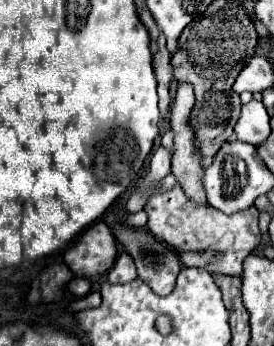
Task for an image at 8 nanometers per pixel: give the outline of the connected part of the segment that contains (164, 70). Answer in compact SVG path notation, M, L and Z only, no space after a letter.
M159 35L159 51L155 55L155 75L157 75L157 81L159 81L159 109L162 115L162 120L167 121L169 119L169 83L173 79L173 65L169 63L169 53L165 51L165 39L163 35Z

